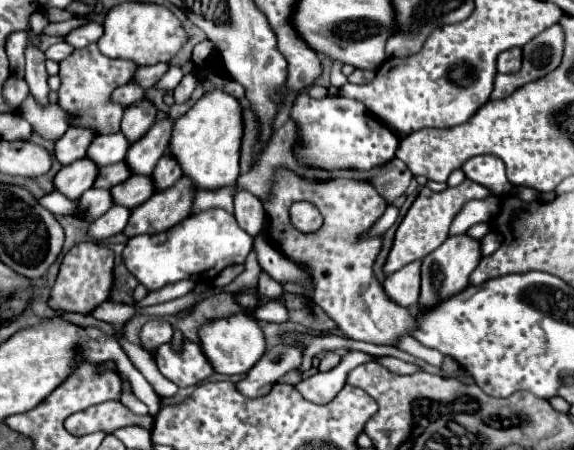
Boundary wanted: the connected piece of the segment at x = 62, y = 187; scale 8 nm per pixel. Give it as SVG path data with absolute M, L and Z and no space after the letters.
M81 158L69 166L63 166L63 170L55 176L55 188L67 198L77 200L85 190L89 190L99 174L99 166L91 158Z

